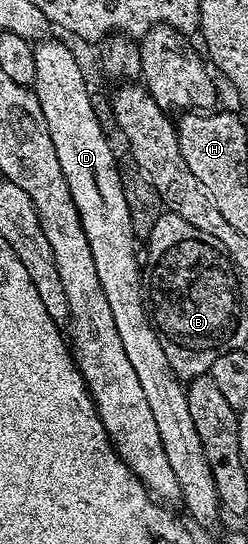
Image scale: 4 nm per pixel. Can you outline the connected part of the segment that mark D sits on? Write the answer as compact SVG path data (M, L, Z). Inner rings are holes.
M52 37L40 40L33 52L35 81L32 88L37 95L39 109L43 109L47 133L51 133L51 145L55 145L55 157L59 157L59 169L63 169L63 177L67 177L71 201L75 201L75 209L79 209L79 221L83 225L83 233L87 235L87 245L91 247L95 273L99 277L99 285L103 285L115 330L155 417L159 441L163 441L163 453L167 453L167 462L175 473L175 481L179 481L180 502L185 503L186 513L199 526L209 527L223 515L219 493L215 489L215 477L211 477L211 465L207 465L207 456L203 454L203 441L199 441L191 409L187 409L186 384L174 376L147 310L143 267L138 256L137 259L133 256L135 236L127 197L124 196L118 156L113 156L110 136L99 129L99 120L95 118L95 109L91 105L91 86L85 80L85 71L76 53L67 44Z

